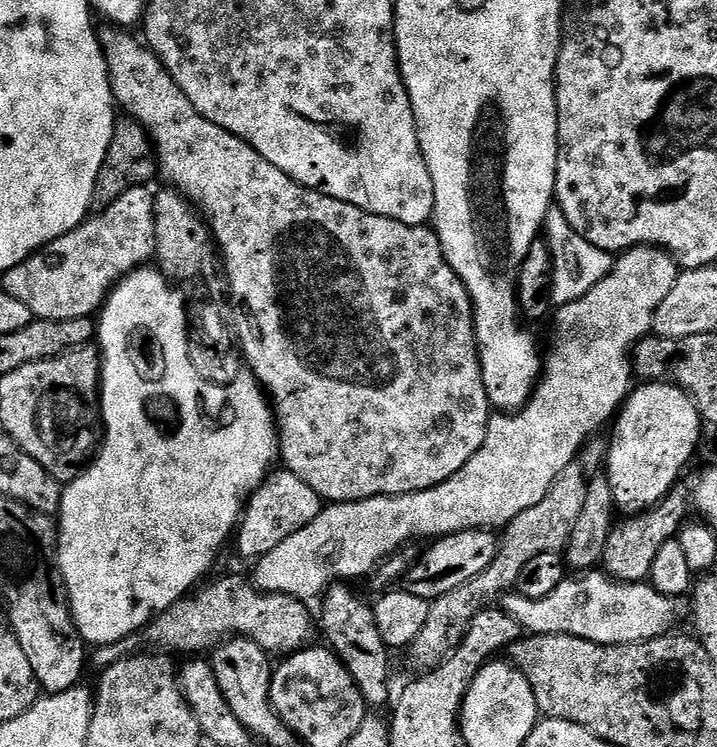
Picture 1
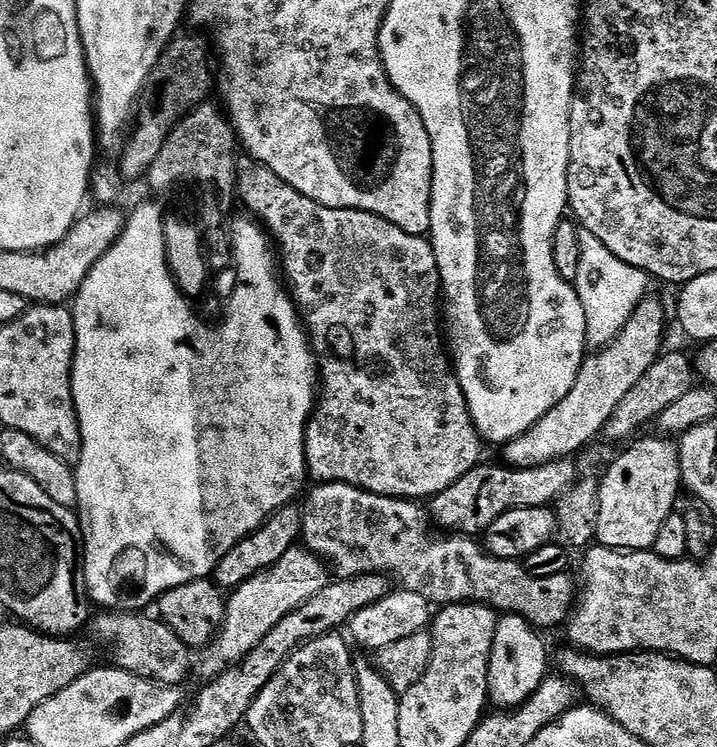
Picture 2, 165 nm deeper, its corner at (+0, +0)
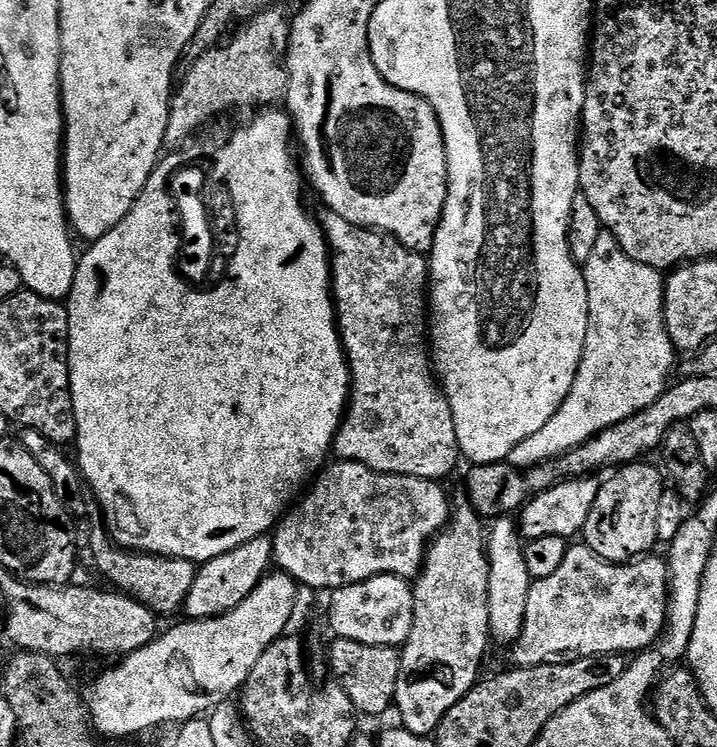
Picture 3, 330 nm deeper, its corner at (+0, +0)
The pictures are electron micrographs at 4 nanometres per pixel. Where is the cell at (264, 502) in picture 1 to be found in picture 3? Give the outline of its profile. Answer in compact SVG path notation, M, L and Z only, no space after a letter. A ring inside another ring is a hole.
M268 534L254 538L218 558L203 561L196 569L194 586L184 603L183 615L189 620L209 620L234 610L234 606L242 603L269 575L273 564L272 536Z

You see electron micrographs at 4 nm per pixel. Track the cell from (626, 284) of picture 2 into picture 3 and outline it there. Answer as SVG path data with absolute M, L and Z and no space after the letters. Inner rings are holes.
M601 231L590 258L582 265L590 322L586 330L586 346L574 386L566 394L566 402L526 442L518 442L510 450L507 463L516 468L536 468L570 450L582 446L602 430L634 418L646 406L654 406L669 387L668 375L676 364L678 353L666 330L664 317L664 281L661 269L634 262L618 246L614 234Z

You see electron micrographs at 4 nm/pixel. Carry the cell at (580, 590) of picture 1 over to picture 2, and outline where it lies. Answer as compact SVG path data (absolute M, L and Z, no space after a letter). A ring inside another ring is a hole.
M334 482L333 484L317 483L315 487L316 489L309 494L308 501L306 501L305 504L302 504L300 540L302 541L303 547L314 553L314 555L320 557L320 559L324 561L325 565L327 565L327 567L331 569L337 577L347 578L350 576L365 576L368 572L378 572L380 575L387 576L395 581L403 591L422 594L422 598L426 598L429 605L443 606L445 604L463 604L465 602L484 604L488 608L496 609L497 613L520 616L524 620L527 620L529 624L540 630L545 630L544 628L552 628L555 624L563 625L566 617L573 611L574 605L578 599L578 584L573 577L573 581L571 580L571 575L569 575L568 572L563 572L562 574L550 574L550 578L534 578L533 576L529 576L528 571L525 570L521 561L503 560L497 556L492 556L488 553L488 549L484 547L483 543L481 543L479 539L471 536L462 536L459 534L436 534L440 536L436 536L432 540L432 532L434 533L434 528L430 523L430 517L426 511L425 505L415 500L401 498L399 496L383 496L382 494L374 494L373 492L366 491L365 488L350 486L349 484L343 484L342 482Z

